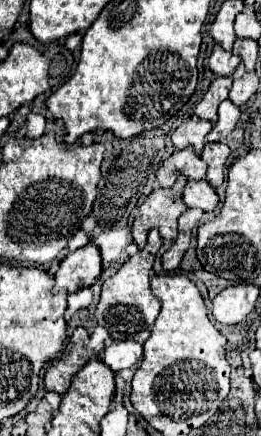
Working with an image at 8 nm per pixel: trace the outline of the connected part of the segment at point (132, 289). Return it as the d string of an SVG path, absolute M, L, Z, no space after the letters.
M151 230L149 232L149 240L147 246L143 250L139 250L135 256L131 256L119 270L117 274L113 274L111 278L107 278L103 282L103 290L101 290L101 300L97 304L95 310L95 320L109 330L109 334L115 340L135 340L139 344L143 344L155 324L155 318L159 314L159 300L151 294L149 288L149 280L151 280L151 270L153 270L153 262L155 262L155 254L161 248L161 236L159 230Z

